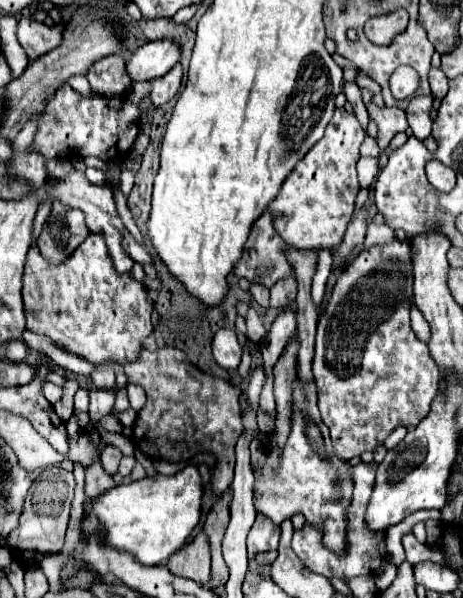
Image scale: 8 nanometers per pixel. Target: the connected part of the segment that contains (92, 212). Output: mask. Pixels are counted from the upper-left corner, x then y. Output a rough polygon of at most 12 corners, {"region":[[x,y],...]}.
{"region":[[72,171],[40,201],[60,199],[86,213],[92,233],[104,233],[116,271],[132,269],[122,245],[124,223],[108,187]]}

